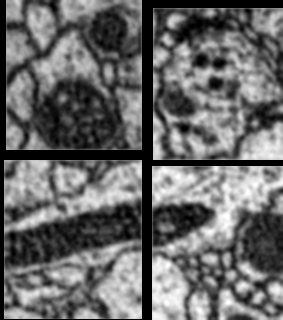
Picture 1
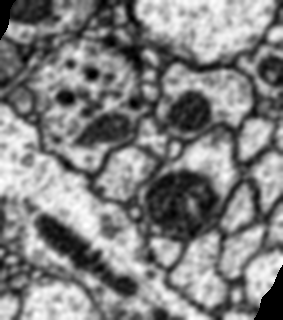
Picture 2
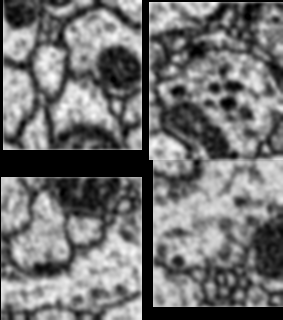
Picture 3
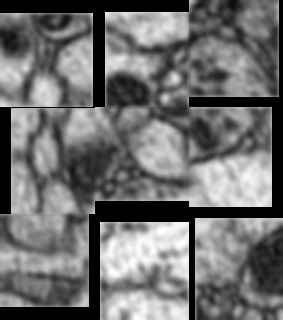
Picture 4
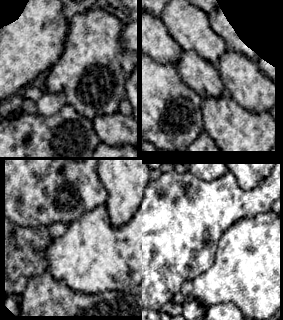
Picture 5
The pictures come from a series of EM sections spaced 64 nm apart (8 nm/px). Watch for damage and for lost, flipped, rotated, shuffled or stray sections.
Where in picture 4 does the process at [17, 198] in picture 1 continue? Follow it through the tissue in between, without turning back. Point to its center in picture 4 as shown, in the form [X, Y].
[41, 222]

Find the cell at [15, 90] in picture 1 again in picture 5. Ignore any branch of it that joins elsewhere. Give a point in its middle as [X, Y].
[201, 76]

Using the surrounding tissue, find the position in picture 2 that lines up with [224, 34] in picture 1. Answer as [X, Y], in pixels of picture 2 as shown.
[99, 46]

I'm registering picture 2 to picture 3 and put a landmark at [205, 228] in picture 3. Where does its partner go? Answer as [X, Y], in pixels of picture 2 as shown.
[49, 232]

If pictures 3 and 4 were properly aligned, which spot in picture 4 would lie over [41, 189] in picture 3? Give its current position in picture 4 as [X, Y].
[51, 173]

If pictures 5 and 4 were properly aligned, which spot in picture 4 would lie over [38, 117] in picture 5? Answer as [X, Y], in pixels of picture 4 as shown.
[188, 79]

